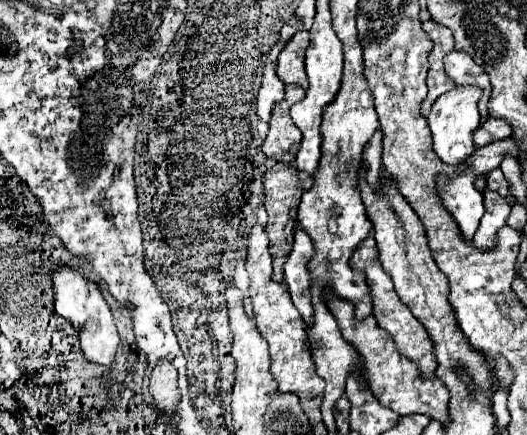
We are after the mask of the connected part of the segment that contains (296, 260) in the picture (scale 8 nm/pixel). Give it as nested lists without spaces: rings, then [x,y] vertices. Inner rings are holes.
[[[295,228],[295,244],[285,262],[285,284],[303,320],[311,318],[311,298],[307,298],[307,254],[311,254],[311,240]]]

